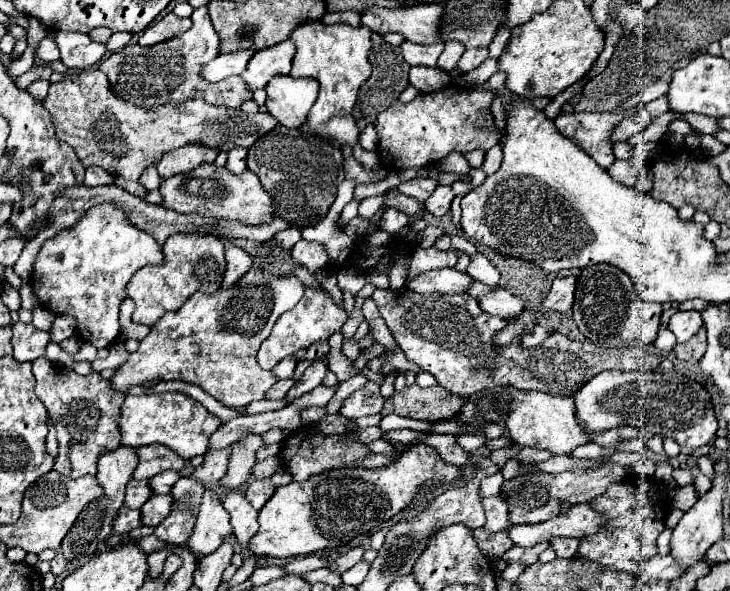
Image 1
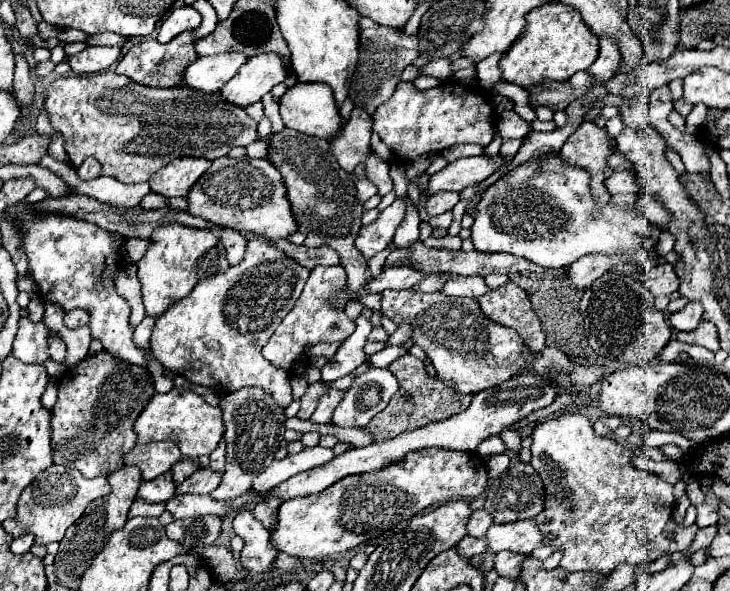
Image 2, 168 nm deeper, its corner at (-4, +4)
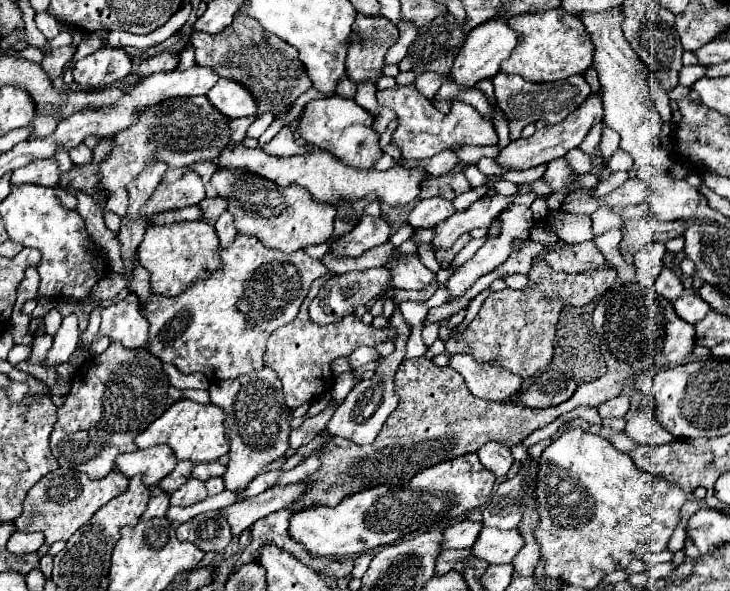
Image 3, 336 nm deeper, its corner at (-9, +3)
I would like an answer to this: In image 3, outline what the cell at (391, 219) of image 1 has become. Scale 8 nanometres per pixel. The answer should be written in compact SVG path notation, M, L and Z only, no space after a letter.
M362 216L352 232L348 232L340 238L332 238L328 244L330 244L330 252L336 256L358 258L366 250L388 242L390 234L392 234L392 230L382 218Z

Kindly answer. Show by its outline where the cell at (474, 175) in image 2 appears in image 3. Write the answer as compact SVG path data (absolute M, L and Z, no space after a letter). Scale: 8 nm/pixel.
M602 92L598 94L590 94L580 106L578 110L574 110L566 120L558 122L558 124L545 124L542 120L536 122L536 132L530 138L520 138L518 142L510 142L506 148L500 150L496 162L500 166L506 166L510 170L526 170L538 164L548 164L556 158L562 158L568 150L578 148L584 140L584 136L588 134L588 130L596 124L602 122Z

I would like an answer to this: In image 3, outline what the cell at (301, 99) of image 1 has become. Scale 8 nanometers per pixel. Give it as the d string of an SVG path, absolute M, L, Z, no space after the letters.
M330 96L330 98L320 98L312 100L304 106L302 112L302 122L298 128L298 134L308 142L314 144L338 160L354 166L354 168L372 168L376 160L382 156L382 150L378 146L378 134L374 130L374 114L362 110L354 100L350 98L340 98L340 96Z

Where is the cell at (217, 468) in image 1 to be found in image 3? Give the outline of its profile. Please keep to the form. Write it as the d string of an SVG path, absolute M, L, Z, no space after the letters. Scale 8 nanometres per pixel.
M190 478L190 482L186 482L174 494L170 494L170 506L192 506L204 498L206 498L204 482Z

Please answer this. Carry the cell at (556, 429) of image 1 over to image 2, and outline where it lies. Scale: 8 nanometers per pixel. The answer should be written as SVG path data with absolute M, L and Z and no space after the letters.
M561 413L535 425L531 433L531 465L545 483L545 511L535 517L545 535L551 537L547 547L535 549L535 559L547 559L557 549L563 549L559 567L567 571L595 571L609 575L621 563L653 563L669 549L663 537L663 527L673 515L675 495L673 485L659 475L641 471L633 463L633 451L625 449L609 437L597 437L591 421L581 413Z

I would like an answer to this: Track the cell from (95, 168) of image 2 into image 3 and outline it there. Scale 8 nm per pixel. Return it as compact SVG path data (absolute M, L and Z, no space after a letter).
M78 144L76 148L70 150L70 160L74 164L86 164L90 162L90 158L92 158L92 150L86 144Z

